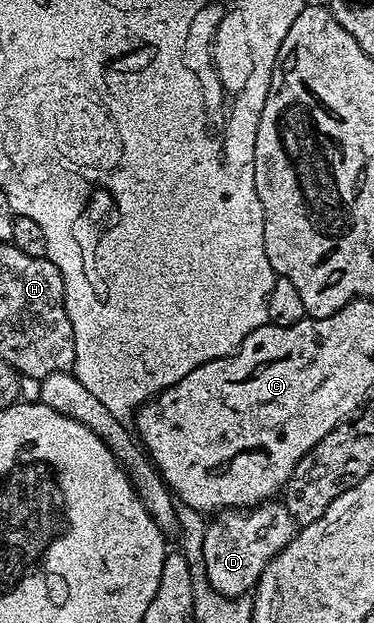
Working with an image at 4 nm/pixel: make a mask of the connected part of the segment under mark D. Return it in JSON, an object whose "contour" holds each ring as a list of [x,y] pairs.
{"contour":[[[271,499],[249,509],[219,512],[213,520],[204,535],[207,577],[211,586],[226,597],[245,598],[257,586],[266,564],[294,538],[294,517],[285,503]]]}

